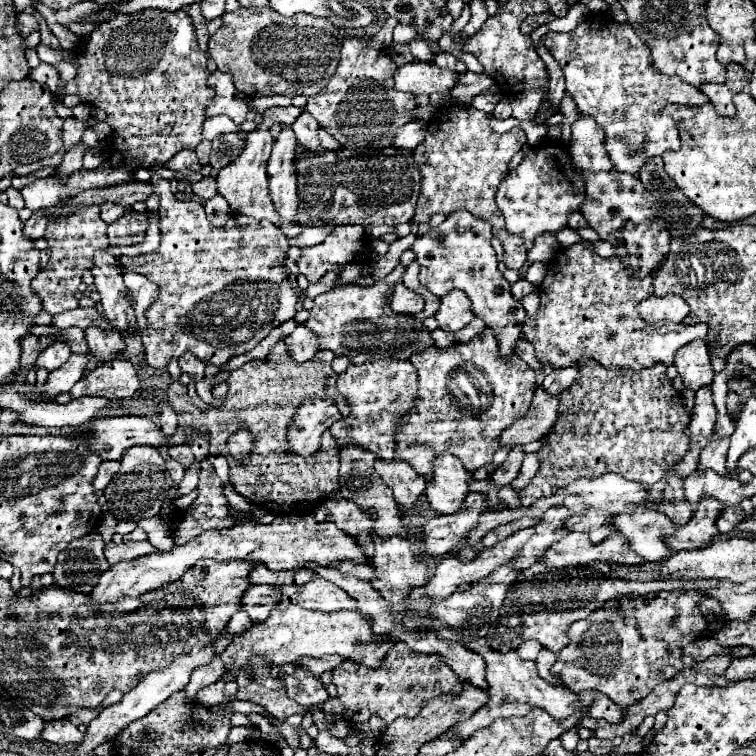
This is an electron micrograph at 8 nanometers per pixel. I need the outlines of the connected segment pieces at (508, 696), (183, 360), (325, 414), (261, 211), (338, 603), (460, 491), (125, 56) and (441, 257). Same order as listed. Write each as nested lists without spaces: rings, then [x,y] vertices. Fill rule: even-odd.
[[[474,639],[470,643],[466,643],[466,647],[474,649],[476,653],[480,653],[484,657],[486,664],[486,681],[490,685],[490,699],[486,707],[482,707],[480,711],[476,711],[472,715],[472,719],[464,721],[464,723],[456,723],[452,725],[452,729],[448,729],[446,733],[452,733],[460,739],[468,739],[474,731],[488,727],[494,719],[498,717],[510,717],[510,715],[526,715],[532,707],[542,707],[544,711],[548,711],[554,719],[566,719],[570,717],[576,709],[586,709],[590,717],[594,719],[606,719],[608,723],[618,723],[624,715],[624,709],[618,707],[616,703],[612,703],[606,695],[600,695],[600,691],[582,691],[582,693],[572,693],[566,687],[556,687],[550,683],[544,683],[544,680],[536,671],[536,663],[534,661],[524,661],[520,657],[520,653],[516,649],[512,651],[496,651],[490,649],[486,639]]]
[[[184,353],[184,355],[178,359],[178,363],[180,363],[180,369],[182,369],[184,373],[190,373],[190,375],[196,377],[194,381],[198,381],[198,379],[204,377],[204,367],[206,367],[206,365],[204,365],[202,359],[198,361],[196,355],[192,355],[192,353]]]
[[[304,399],[290,425],[286,449],[300,455],[312,455],[312,451],[320,449],[320,435],[340,417],[332,399]]]
[[[270,107],[268,111],[264,111],[264,119],[260,123],[260,127],[256,127],[254,131],[250,131],[246,135],[246,143],[242,153],[238,155],[238,159],[230,165],[226,165],[224,169],[220,169],[216,181],[218,181],[218,193],[228,201],[230,209],[234,213],[242,213],[242,215],[250,215],[258,221],[266,219],[274,225],[280,225],[283,233],[289,237],[295,237],[300,234],[300,226],[284,219],[280,219],[276,215],[276,211],[272,211],[272,199],[268,195],[268,175],[266,175],[266,163],[270,159],[270,151],[272,151],[272,135],[270,135],[270,127],[274,123],[284,123],[284,125],[292,125],[296,121],[296,117],[302,113],[302,109],[298,107]]]
[[[314,579],[306,585],[284,585],[278,587],[282,591],[282,603],[294,601],[304,609],[314,611],[342,611],[342,609],[356,609],[356,599],[352,599],[344,589],[334,585],[326,579]]]
[[[442,453],[434,461],[434,479],[426,487],[428,501],[438,513],[456,513],[464,507],[472,473],[452,453]]]
[[[140,11],[136,15],[112,15],[108,21],[104,21],[100,27],[96,27],[82,45],[82,49],[76,51],[76,57],[80,61],[76,79],[64,83],[52,65],[40,63],[36,69],[30,71],[30,79],[48,85],[48,89],[56,95],[60,91],[78,95],[84,103],[98,107],[106,113],[106,123],[112,127],[112,139],[104,153],[108,153],[108,159],[102,167],[88,171],[80,169],[70,175],[66,183],[56,181],[54,177],[38,179],[32,185],[26,185],[22,189],[22,197],[26,201],[26,207],[42,209],[52,207],[64,201],[66,197],[74,197],[86,189],[104,189],[120,183],[134,181],[134,169],[136,167],[154,167],[170,161],[178,151],[184,147],[196,147],[202,141],[202,123],[206,119],[206,107],[210,103],[210,95],[214,89],[208,87],[208,69],[206,69],[206,57],[198,47],[194,23],[186,11]]]
[[[454,211],[446,217],[444,223],[432,227],[428,233],[418,235],[412,249],[420,263],[420,283],[434,293],[436,297],[444,297],[452,289],[464,291],[472,301],[472,311],[496,331],[500,341],[502,357],[510,357],[522,325],[526,321],[526,311],[520,301],[512,297],[510,283],[498,271],[498,259],[490,245],[492,227],[482,219],[476,219],[468,211]]]

